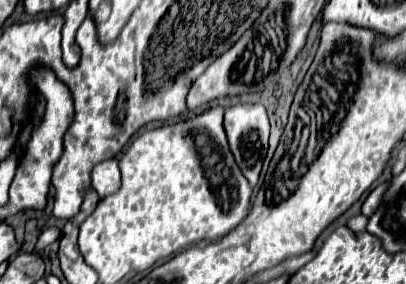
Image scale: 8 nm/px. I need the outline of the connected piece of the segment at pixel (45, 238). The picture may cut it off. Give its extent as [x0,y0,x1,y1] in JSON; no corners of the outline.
[34,226,60,253]

